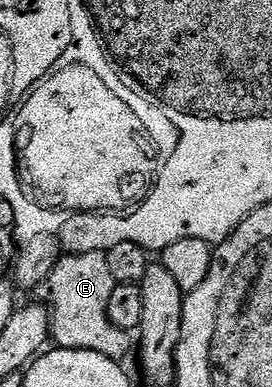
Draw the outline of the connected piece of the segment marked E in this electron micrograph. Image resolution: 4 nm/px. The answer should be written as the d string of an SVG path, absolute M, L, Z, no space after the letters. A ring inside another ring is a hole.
M71 253L62 256L55 271L51 271L47 282L49 289L49 335L52 344L58 349L78 349L79 351L95 351L99 355L107 355L107 359L121 363L129 352L134 352L135 341L128 332L115 323L107 315L107 303L111 300L111 291L118 285L105 253Z

